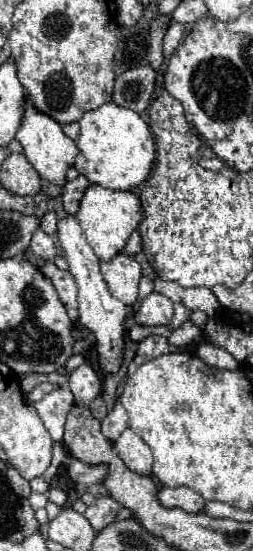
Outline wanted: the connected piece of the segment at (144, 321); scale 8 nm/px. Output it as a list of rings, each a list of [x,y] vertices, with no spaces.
[[[149,293],[143,301],[139,311],[124,323],[125,336],[132,326],[141,325],[167,325],[173,317],[173,301],[161,293]]]

